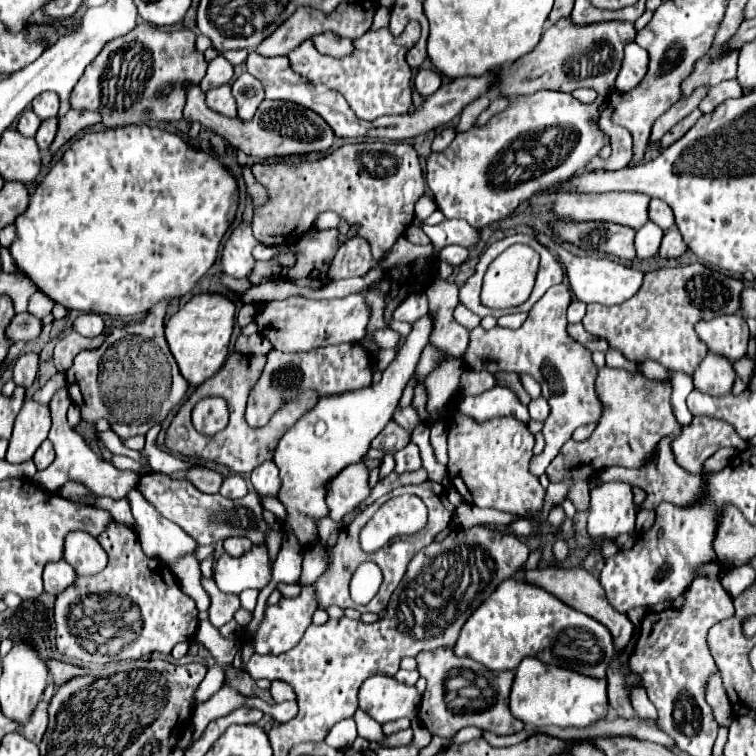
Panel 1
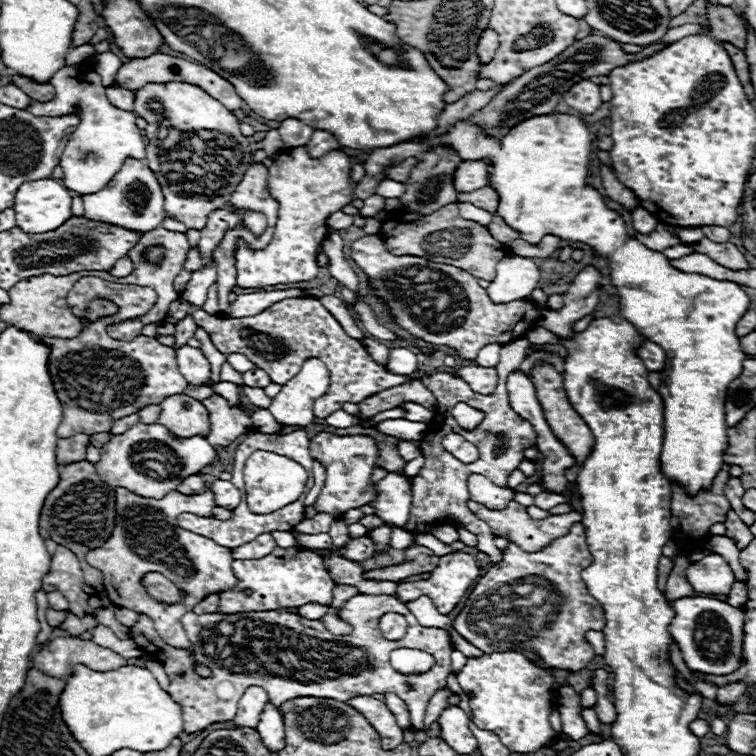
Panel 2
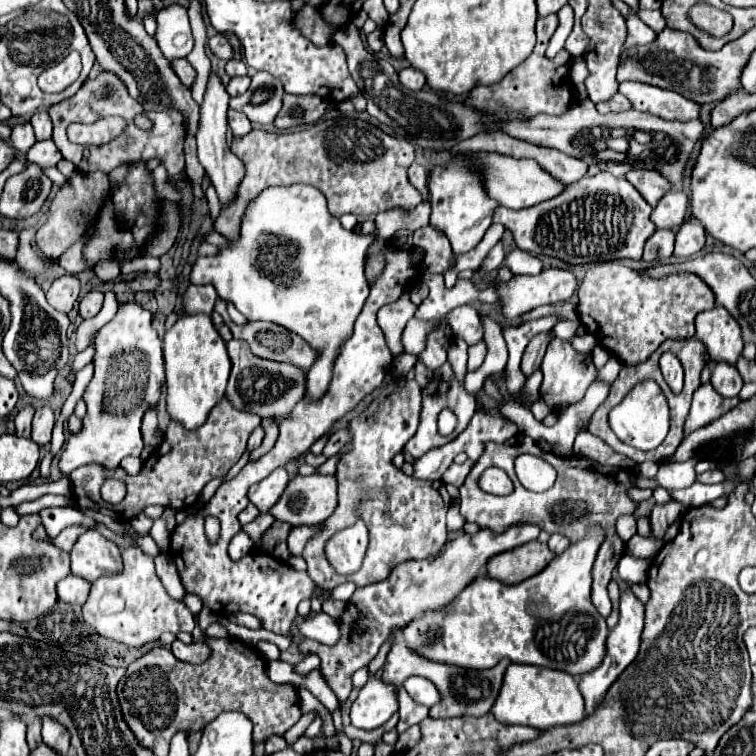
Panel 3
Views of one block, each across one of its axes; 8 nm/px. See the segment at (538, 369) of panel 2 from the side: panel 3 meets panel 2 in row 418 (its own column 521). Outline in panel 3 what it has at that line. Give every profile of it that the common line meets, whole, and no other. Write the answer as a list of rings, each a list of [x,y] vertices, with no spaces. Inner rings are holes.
[[[534,540],[522,548],[514,548],[498,554],[498,558],[492,558],[488,576],[500,580],[502,584],[520,584],[536,576],[552,558],[554,552],[546,544]]]

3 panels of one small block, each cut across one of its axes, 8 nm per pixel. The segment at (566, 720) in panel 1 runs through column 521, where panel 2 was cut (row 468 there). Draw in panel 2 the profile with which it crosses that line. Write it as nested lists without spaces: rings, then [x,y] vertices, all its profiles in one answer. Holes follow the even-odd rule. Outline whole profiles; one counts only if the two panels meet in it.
[[[548,114],[542,118],[532,118],[514,126],[514,130],[502,138],[502,142],[484,136],[474,124],[458,124],[450,134],[438,138],[438,142],[452,144],[464,160],[492,158],[496,164],[490,172],[490,184],[496,186],[500,194],[498,214],[506,224],[520,232],[520,238],[528,242],[538,242],[544,234],[554,234],[570,242],[590,244],[600,256],[610,260],[612,282],[618,286],[620,312],[628,322],[634,322],[638,330],[654,344],[662,346],[668,356],[662,374],[662,386],[658,388],[664,400],[664,450],[662,450],[662,470],[668,478],[682,482],[690,494],[696,494],[702,486],[710,486],[712,478],[722,468],[722,456],[726,450],[726,420],[724,420],[724,400],[728,384],[742,374],[742,364],[748,358],[742,352],[740,340],[736,336],[738,320],[750,308],[750,296],[734,282],[714,280],[702,274],[686,274],[670,266],[662,252],[654,252],[640,244],[636,238],[626,234],[626,224],[618,212],[608,210],[600,192],[586,184],[590,174],[590,150],[592,138],[586,124],[578,116],[568,114]]]

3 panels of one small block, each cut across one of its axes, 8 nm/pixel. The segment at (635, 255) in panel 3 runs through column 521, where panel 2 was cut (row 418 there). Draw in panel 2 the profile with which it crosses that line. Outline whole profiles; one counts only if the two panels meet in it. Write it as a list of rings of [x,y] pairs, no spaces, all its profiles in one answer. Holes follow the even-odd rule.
[[[214,394],[208,400],[202,402],[206,406],[206,410],[210,410],[210,432],[208,432],[208,440],[214,446],[228,446],[232,440],[236,440],[240,434],[248,432],[250,426],[250,418],[240,410],[240,408],[230,408],[228,402]]]

